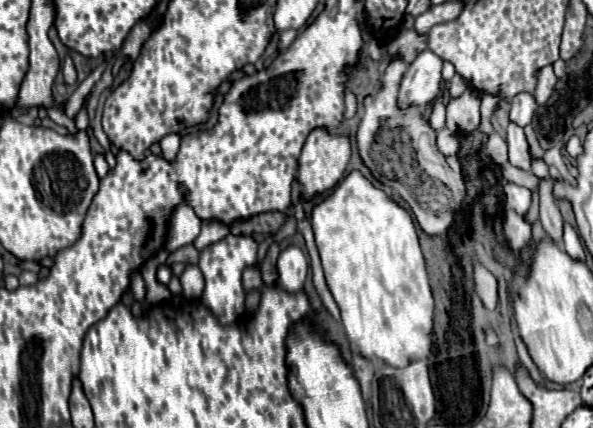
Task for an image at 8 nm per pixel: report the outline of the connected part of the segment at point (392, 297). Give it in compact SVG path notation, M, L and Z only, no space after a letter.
M352 170L334 188L334 192L324 196L312 208L310 222L328 288L334 292L334 300L340 306L342 324L354 350L370 360L382 360L394 368L404 368L410 360L428 358L434 300L410 212L388 198L386 192L376 188L362 172Z

